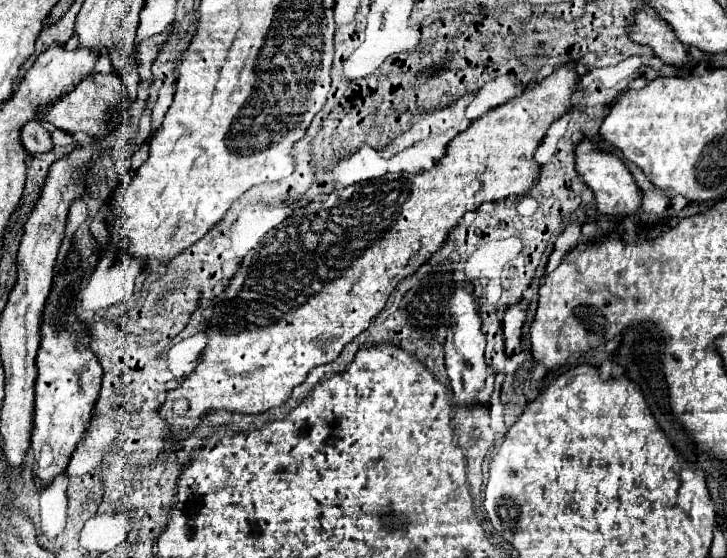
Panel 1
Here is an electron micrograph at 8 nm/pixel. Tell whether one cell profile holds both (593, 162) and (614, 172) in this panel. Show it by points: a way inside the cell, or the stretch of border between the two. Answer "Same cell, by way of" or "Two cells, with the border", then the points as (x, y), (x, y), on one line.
Same cell, by way of (603, 169)

